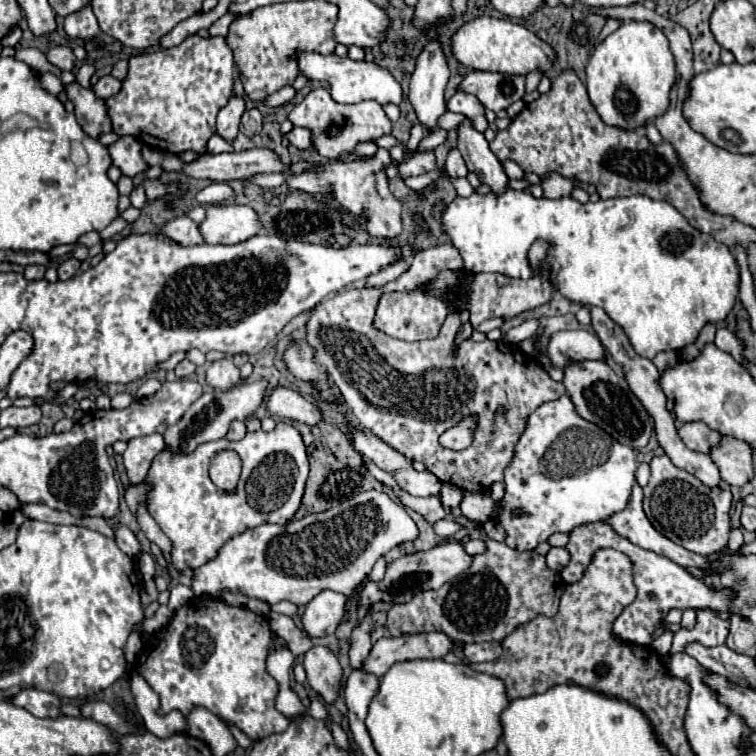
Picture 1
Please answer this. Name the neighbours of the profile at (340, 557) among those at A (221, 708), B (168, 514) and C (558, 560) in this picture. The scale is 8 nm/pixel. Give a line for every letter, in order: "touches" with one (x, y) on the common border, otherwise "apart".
A: touches (206, 597)
B: touches (237, 535)
C: apart

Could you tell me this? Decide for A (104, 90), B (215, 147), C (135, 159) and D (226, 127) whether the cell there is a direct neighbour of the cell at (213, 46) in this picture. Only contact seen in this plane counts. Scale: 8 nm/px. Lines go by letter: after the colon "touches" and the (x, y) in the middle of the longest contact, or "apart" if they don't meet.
A: touches (115, 93)
B: touches (207, 141)
C: touches (132, 136)
D: touches (219, 111)

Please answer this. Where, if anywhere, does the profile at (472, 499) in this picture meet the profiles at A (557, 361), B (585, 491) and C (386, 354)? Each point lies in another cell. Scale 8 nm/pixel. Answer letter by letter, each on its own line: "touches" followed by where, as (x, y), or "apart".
A: apart
B: touches (497, 510)
C: touches (475, 491)

